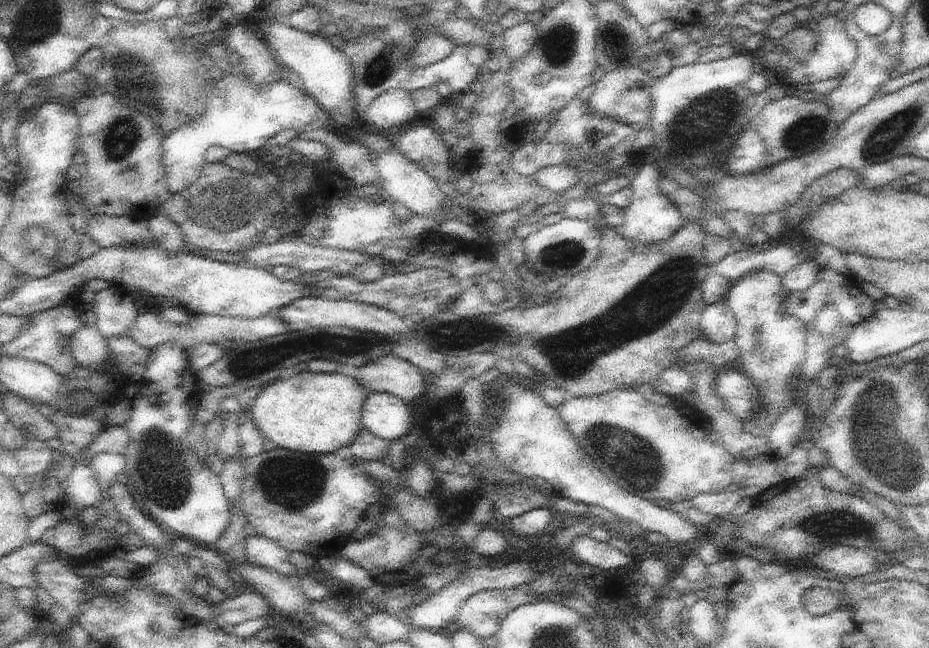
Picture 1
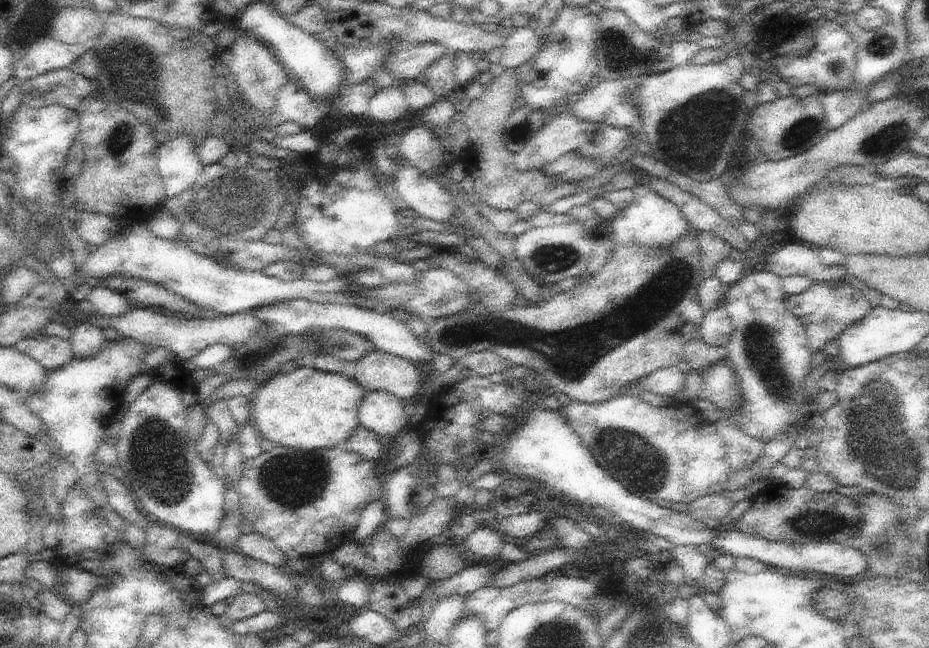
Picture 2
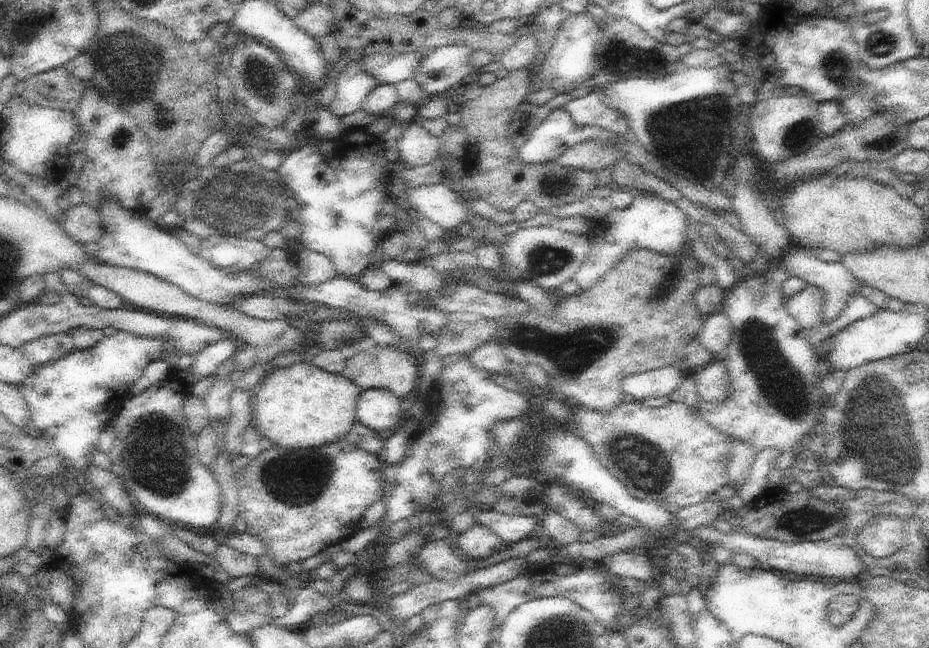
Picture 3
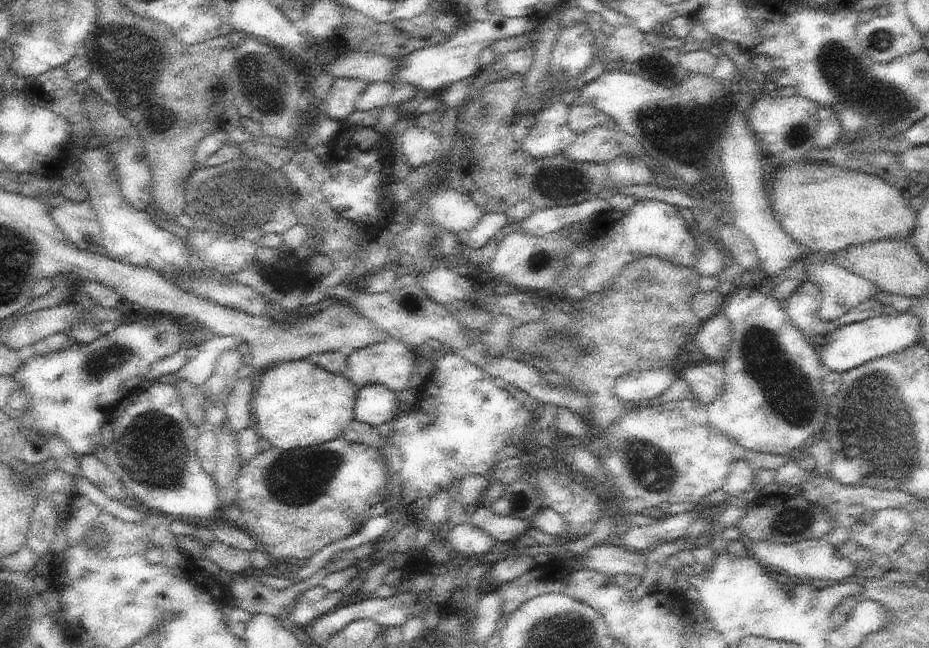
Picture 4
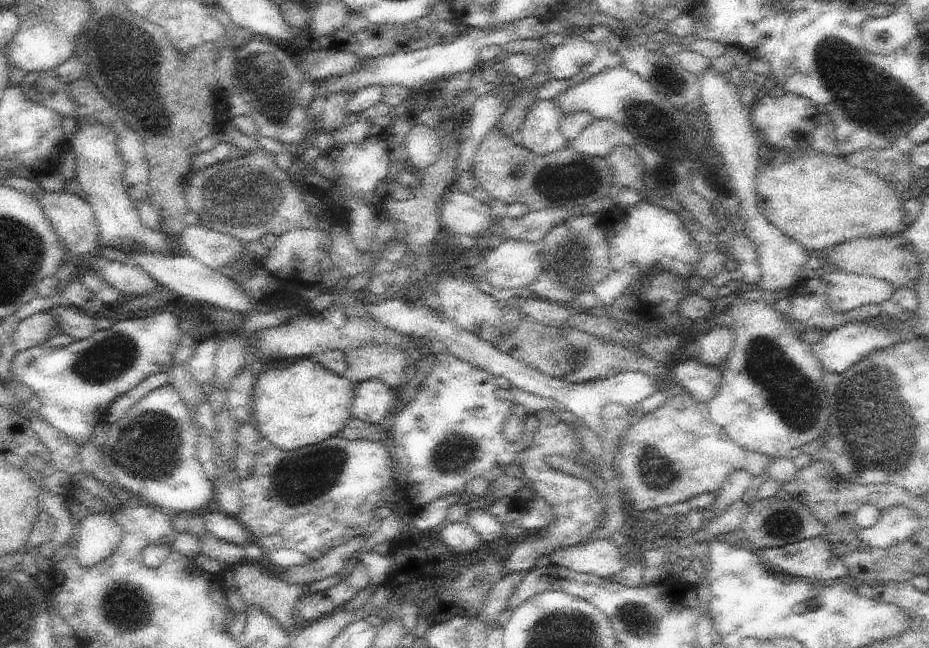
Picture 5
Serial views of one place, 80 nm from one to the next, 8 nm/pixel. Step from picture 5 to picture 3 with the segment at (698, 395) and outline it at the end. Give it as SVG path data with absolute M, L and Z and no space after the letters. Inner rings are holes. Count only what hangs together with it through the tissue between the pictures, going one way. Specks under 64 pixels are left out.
M722 357L710 361L693 375L687 375L694 379L702 400L719 403L728 398L731 380Z

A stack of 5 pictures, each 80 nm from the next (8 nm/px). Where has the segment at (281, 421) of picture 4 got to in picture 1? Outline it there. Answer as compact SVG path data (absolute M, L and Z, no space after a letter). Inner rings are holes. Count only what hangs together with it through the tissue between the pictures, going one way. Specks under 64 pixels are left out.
M294 374L289 379L276 379L261 389L249 408L251 417L277 447L310 454L334 453L342 446L350 446L363 427L362 411L369 390L354 377L345 374Z

